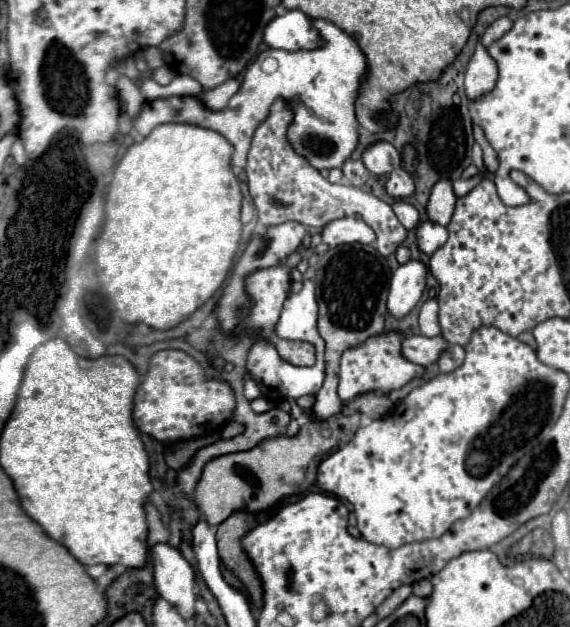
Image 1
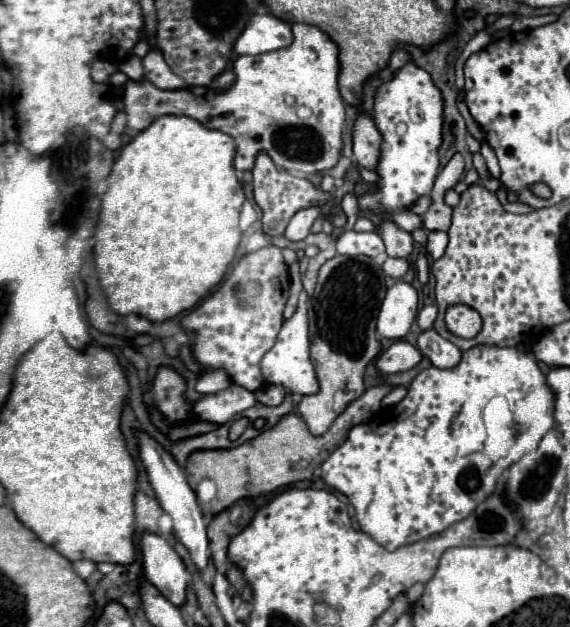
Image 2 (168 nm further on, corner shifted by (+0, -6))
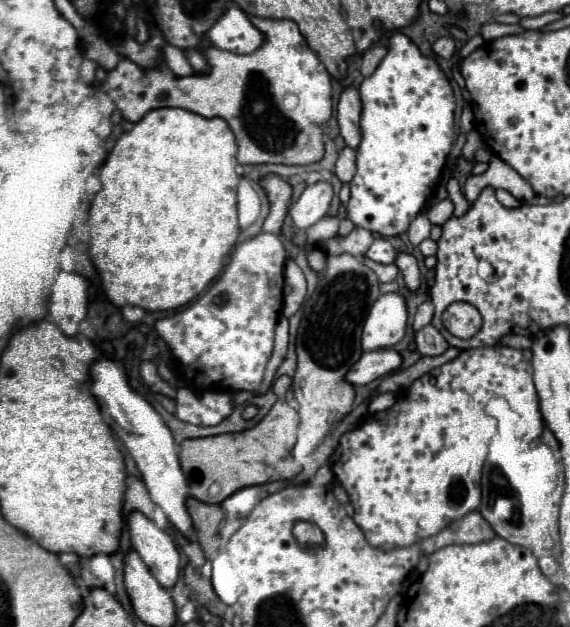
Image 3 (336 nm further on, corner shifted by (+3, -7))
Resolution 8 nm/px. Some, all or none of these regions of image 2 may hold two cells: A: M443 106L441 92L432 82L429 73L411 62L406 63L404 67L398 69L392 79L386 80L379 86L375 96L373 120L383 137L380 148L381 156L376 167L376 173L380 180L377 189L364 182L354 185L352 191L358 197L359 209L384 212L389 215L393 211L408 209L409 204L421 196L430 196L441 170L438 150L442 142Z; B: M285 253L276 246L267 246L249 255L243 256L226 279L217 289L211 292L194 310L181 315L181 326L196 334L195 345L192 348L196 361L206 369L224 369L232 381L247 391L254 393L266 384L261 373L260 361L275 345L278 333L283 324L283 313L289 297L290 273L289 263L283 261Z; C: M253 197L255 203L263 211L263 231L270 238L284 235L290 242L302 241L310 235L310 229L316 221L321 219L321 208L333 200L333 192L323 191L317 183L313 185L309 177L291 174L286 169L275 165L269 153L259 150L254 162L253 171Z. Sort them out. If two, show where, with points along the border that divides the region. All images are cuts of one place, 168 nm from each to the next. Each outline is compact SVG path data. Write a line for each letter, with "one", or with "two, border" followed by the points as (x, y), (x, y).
A: one
B: one
C: two, border (320, 208), (318, 206), (309, 206), (299, 210), (288, 221), (283, 231), (284, 234)

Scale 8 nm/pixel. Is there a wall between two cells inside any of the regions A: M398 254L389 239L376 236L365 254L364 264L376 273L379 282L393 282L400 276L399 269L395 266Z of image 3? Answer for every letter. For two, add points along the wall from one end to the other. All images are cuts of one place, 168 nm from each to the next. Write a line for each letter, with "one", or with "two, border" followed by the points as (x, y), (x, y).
A: two, border (365, 257), (367, 256), (379, 263), (394, 264)

